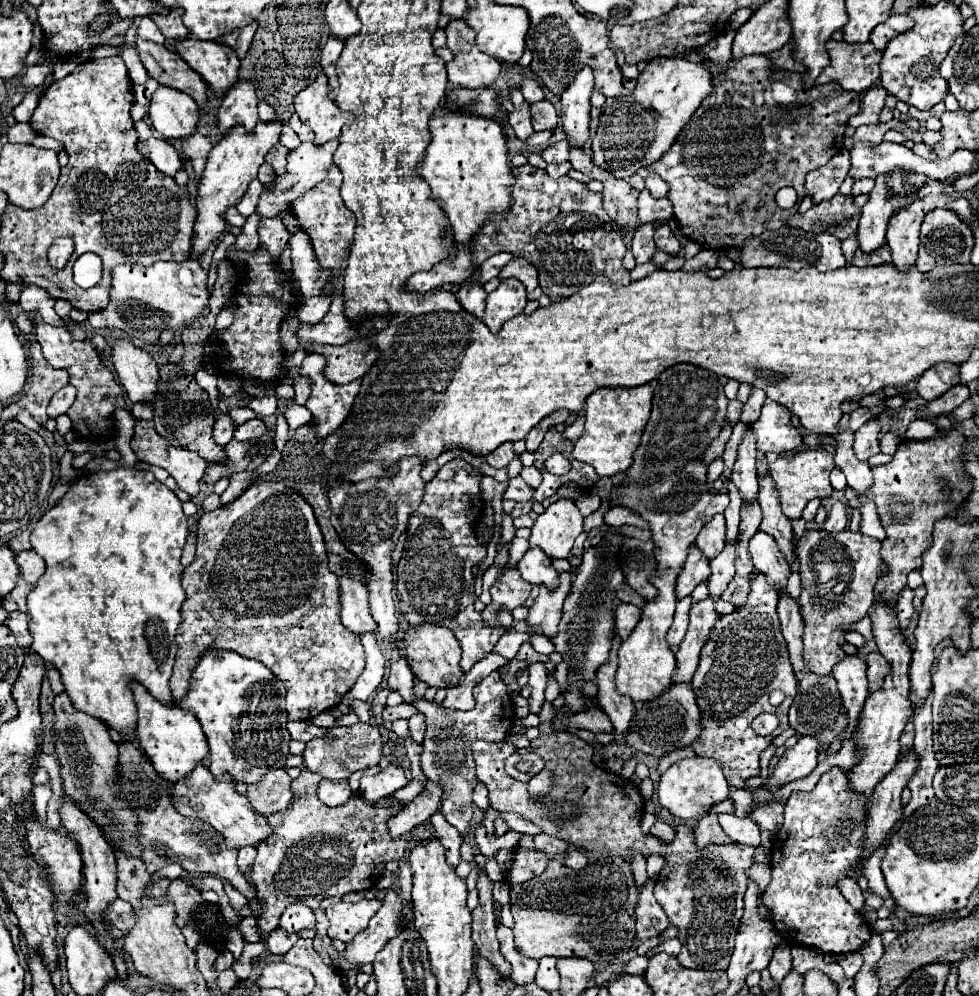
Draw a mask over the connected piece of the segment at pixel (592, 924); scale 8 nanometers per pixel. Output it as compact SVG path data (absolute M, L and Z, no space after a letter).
M595 855L595 863L589 863L581 871L573 871L559 859L551 859L547 869L527 883L511 883L511 913L515 919L513 935L515 949L531 959L541 959L545 955L553 957L583 957L595 963L615 961L623 953L635 947L635 919L633 909L637 905L635 879L629 867L629 855Z

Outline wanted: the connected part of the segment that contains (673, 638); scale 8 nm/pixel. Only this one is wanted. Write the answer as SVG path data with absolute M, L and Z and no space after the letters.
M687 595L687 597L677 601L677 611L675 611L675 617L673 617L673 625L667 631L667 643L669 645L679 645L683 641L685 631L687 631L687 623L689 623L691 603L693 603L691 595Z

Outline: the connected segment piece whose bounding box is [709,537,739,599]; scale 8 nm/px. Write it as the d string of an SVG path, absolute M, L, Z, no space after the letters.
M739 537L729 541L725 549L711 559L711 577L709 577L709 597L719 599L719 595L725 591L727 583L735 575L735 547L739 543Z

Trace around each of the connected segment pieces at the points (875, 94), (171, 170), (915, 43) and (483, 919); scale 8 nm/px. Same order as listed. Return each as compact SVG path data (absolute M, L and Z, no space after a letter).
M873 85L871 91L865 93L863 97L863 107L857 115L849 119L851 127L861 127L861 125L879 125L879 113L883 109L883 101L887 97L887 91L879 85Z
M147 139L147 141L139 141L137 143L139 153L143 153L143 157L147 157L161 173L175 177L175 173L179 169L185 169L185 163L181 159L181 155L177 153L177 149L167 141L167 139Z
M941 1L933 7L917 3L909 7L907 13L909 17L913 17L915 25L887 43L881 59L881 85L907 105L925 111L943 101L949 93L947 81L939 75L939 65L955 39L963 35L963 17L951 1Z
M481 871L479 881L477 881L477 889L479 889L479 907L473 913L473 941L479 949L479 955L485 957L487 961L491 961L491 965L503 975L509 977L511 975L511 963L501 955L499 951L499 941L497 941L497 925L495 925L495 915L493 915L493 881L489 881L489 877L485 875L485 871Z

